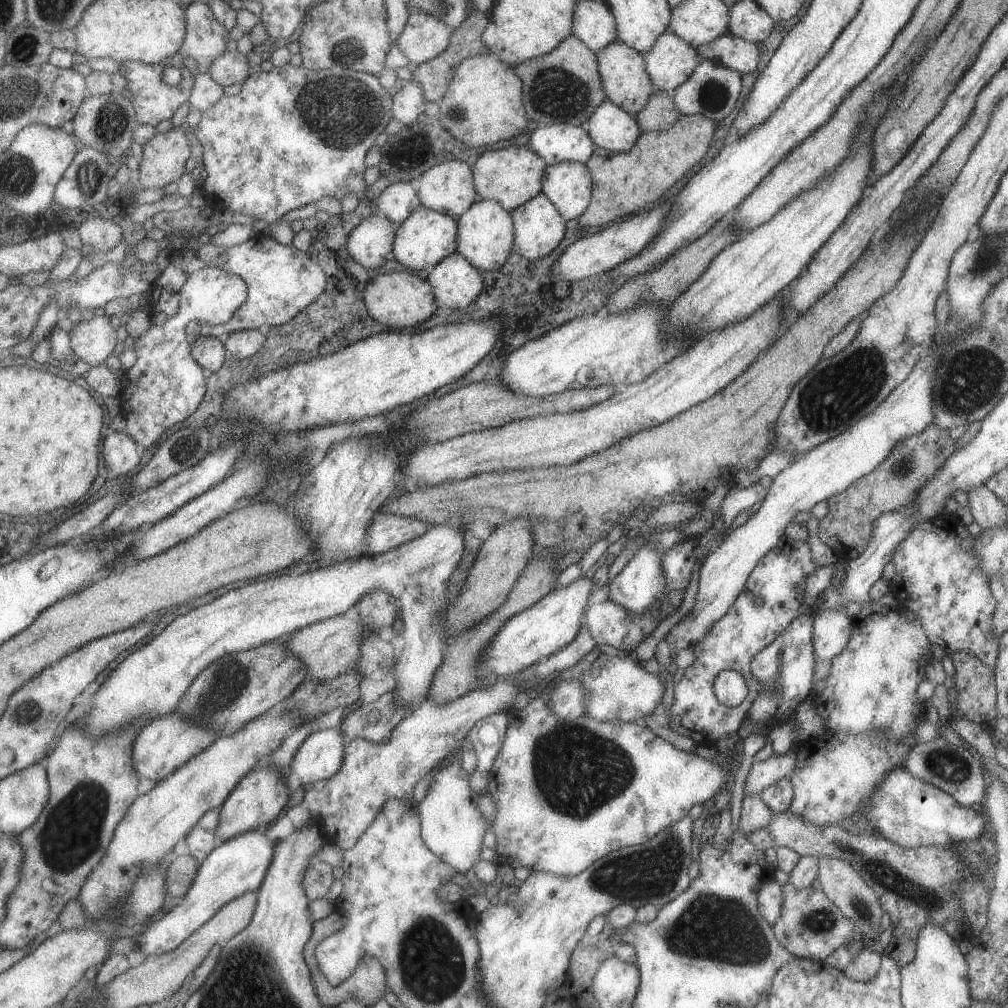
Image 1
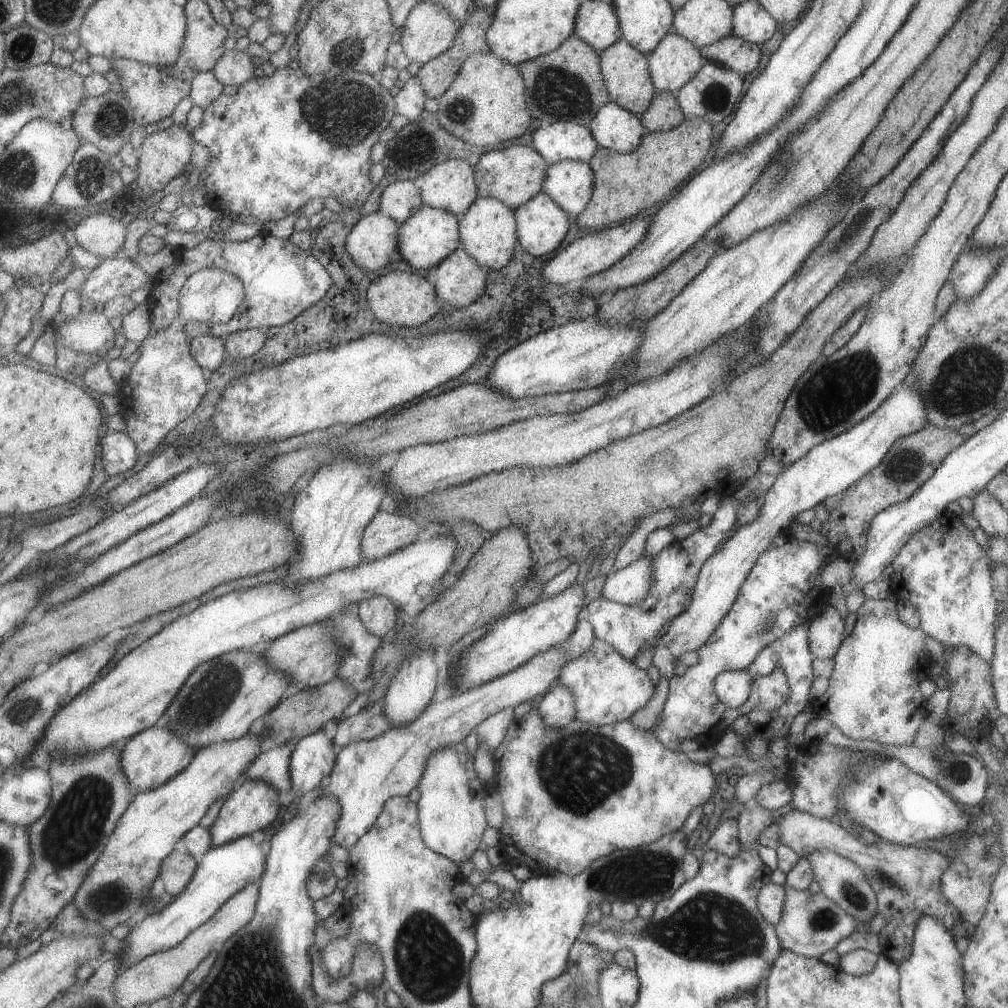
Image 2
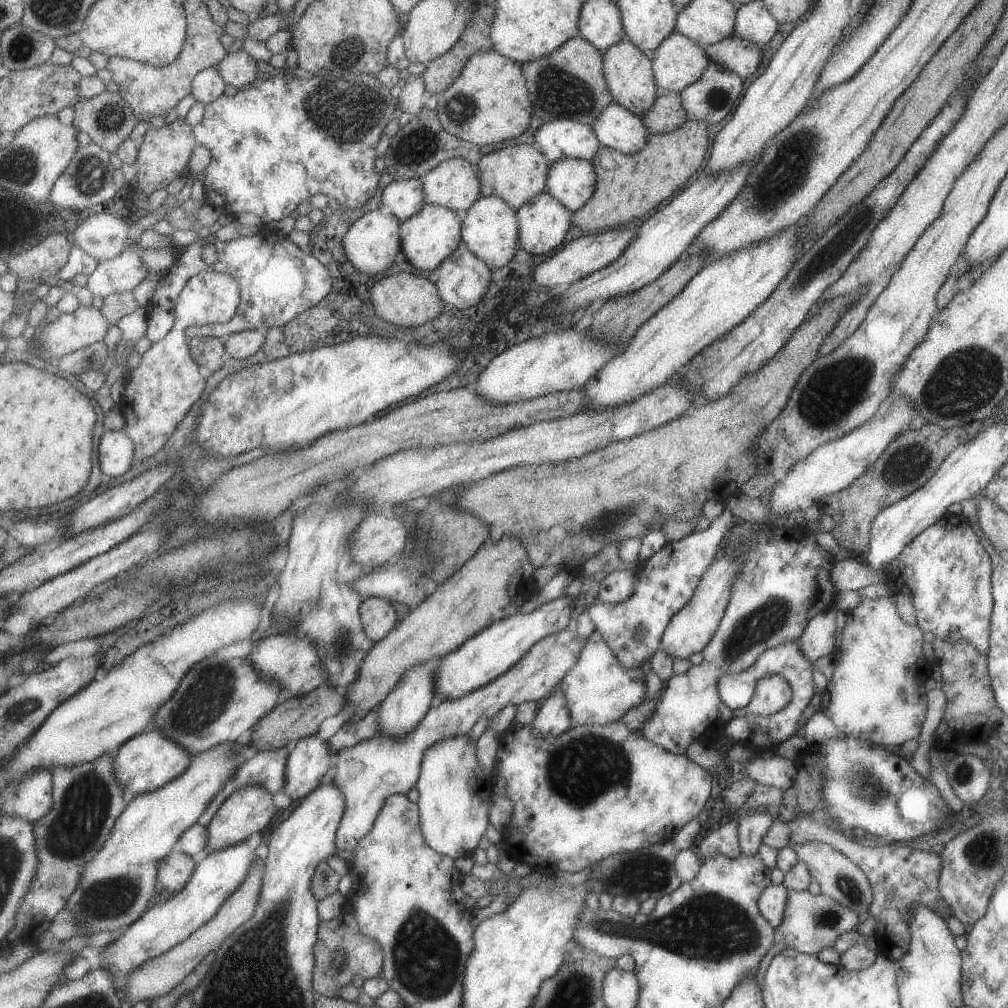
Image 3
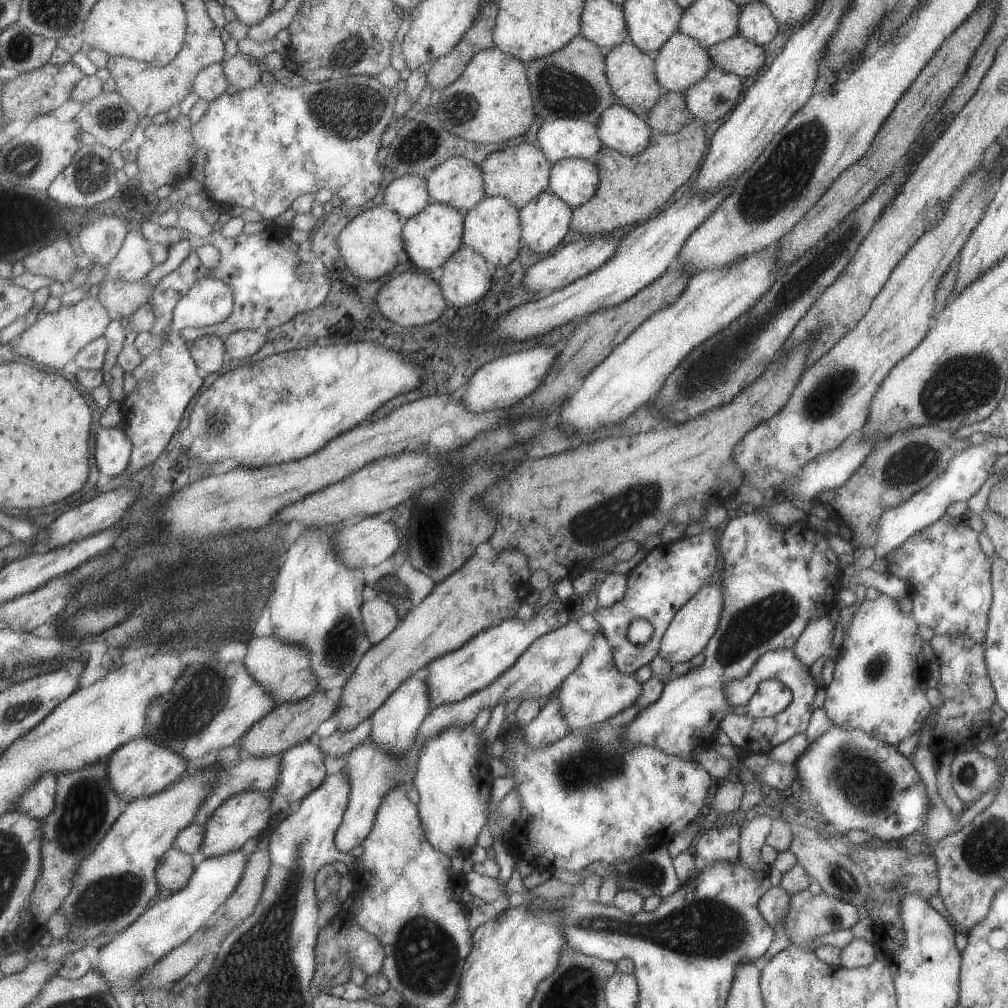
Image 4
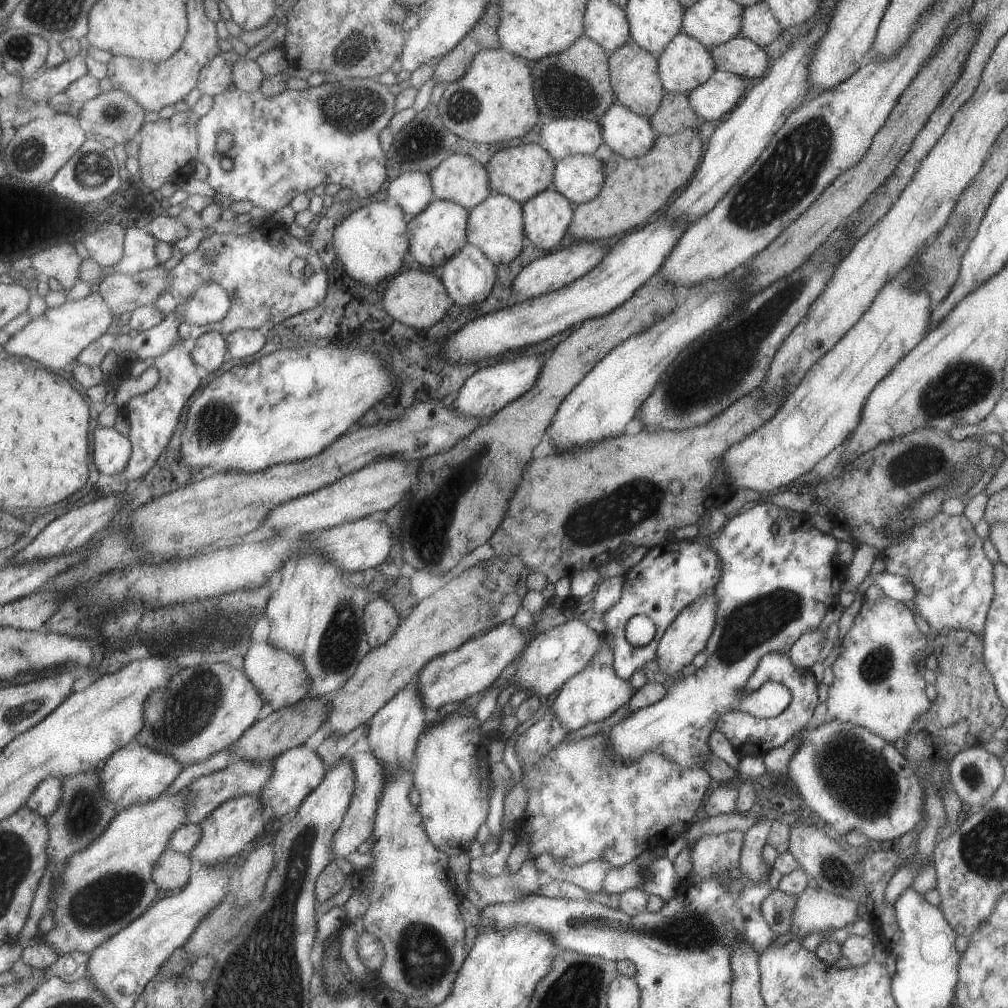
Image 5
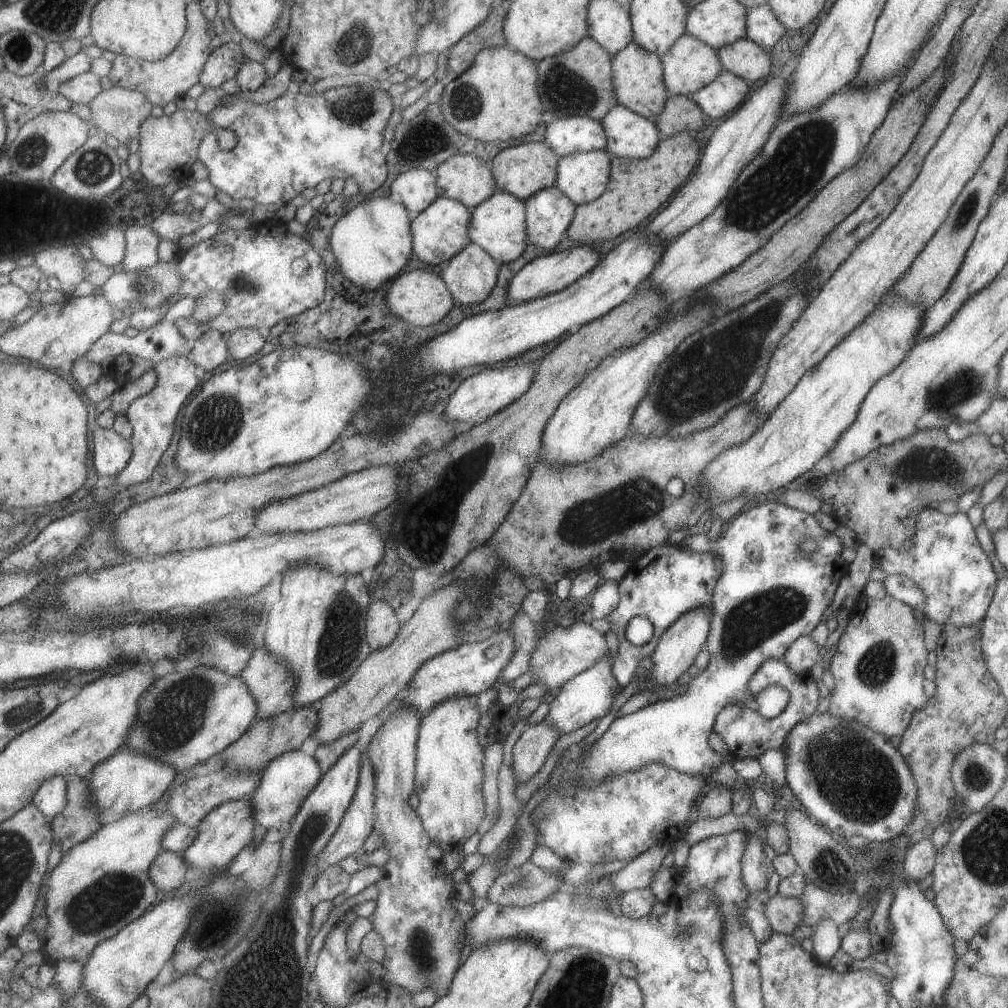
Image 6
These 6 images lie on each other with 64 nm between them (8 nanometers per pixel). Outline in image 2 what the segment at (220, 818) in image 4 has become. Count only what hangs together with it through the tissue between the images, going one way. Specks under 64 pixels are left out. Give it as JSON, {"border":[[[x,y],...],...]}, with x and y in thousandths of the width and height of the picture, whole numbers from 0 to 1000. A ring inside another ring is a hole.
{"border":[[[249,773],[241,774],[237,781],[230,785],[229,790],[225,792],[213,817],[208,821],[211,840],[224,838],[269,819],[277,812],[277,806],[279,806],[280,800],[277,798],[276,787],[270,778],[261,775],[250,775]]]}

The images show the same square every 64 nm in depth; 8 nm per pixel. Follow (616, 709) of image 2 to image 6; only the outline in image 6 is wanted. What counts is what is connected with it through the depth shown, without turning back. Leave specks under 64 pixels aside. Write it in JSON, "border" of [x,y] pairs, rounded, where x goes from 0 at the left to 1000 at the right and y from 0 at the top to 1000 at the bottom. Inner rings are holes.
{"border":[[[602,649],[586,663],[580,664],[557,682],[557,687],[545,698],[545,706],[537,716],[541,715],[545,720],[553,722],[557,729],[570,726],[584,718],[586,714],[594,714],[602,708],[607,692],[610,691],[607,690],[607,684],[612,681],[614,678],[607,670],[607,655]]]}

